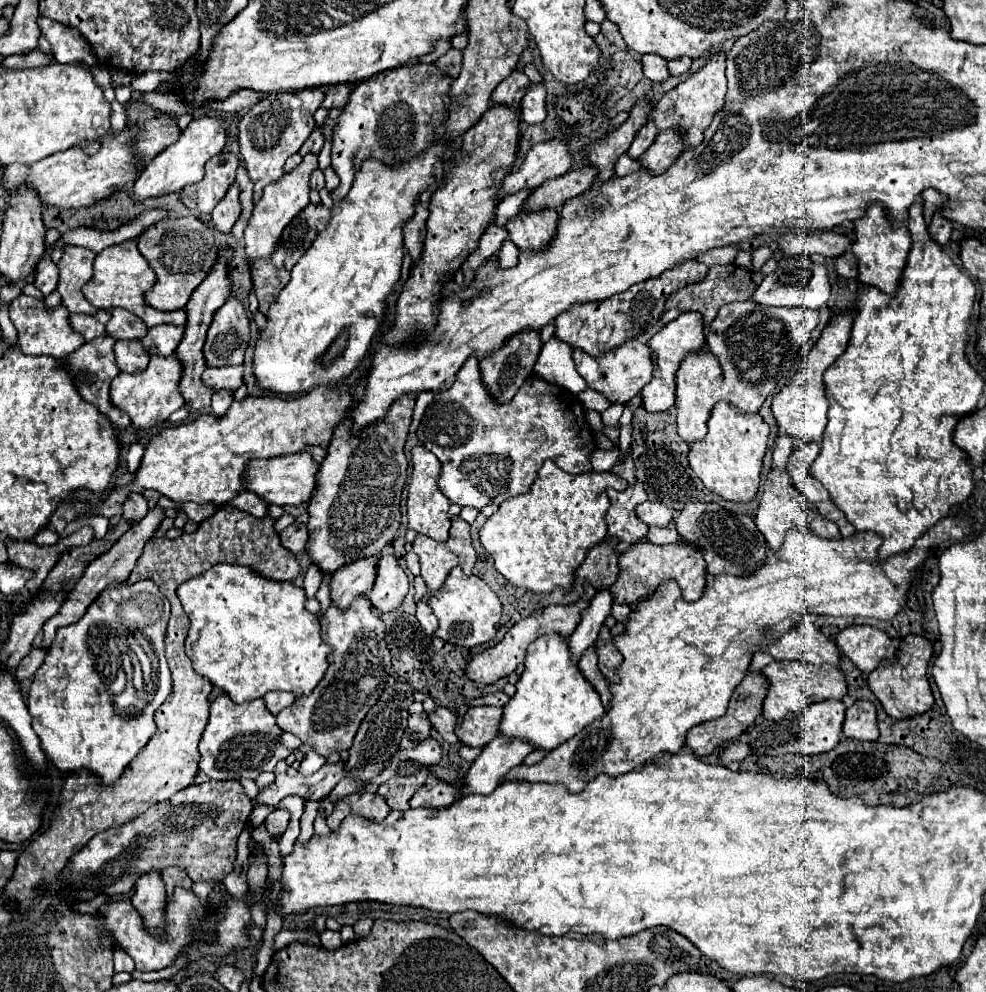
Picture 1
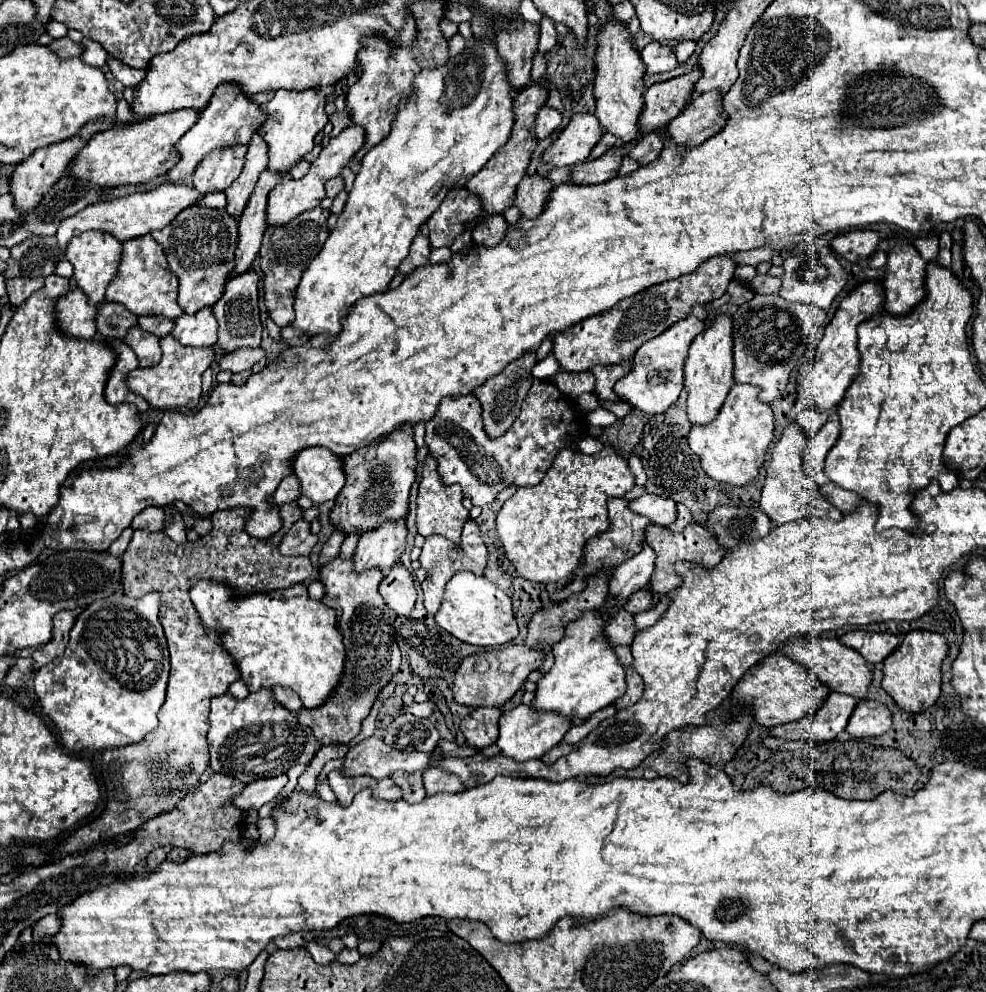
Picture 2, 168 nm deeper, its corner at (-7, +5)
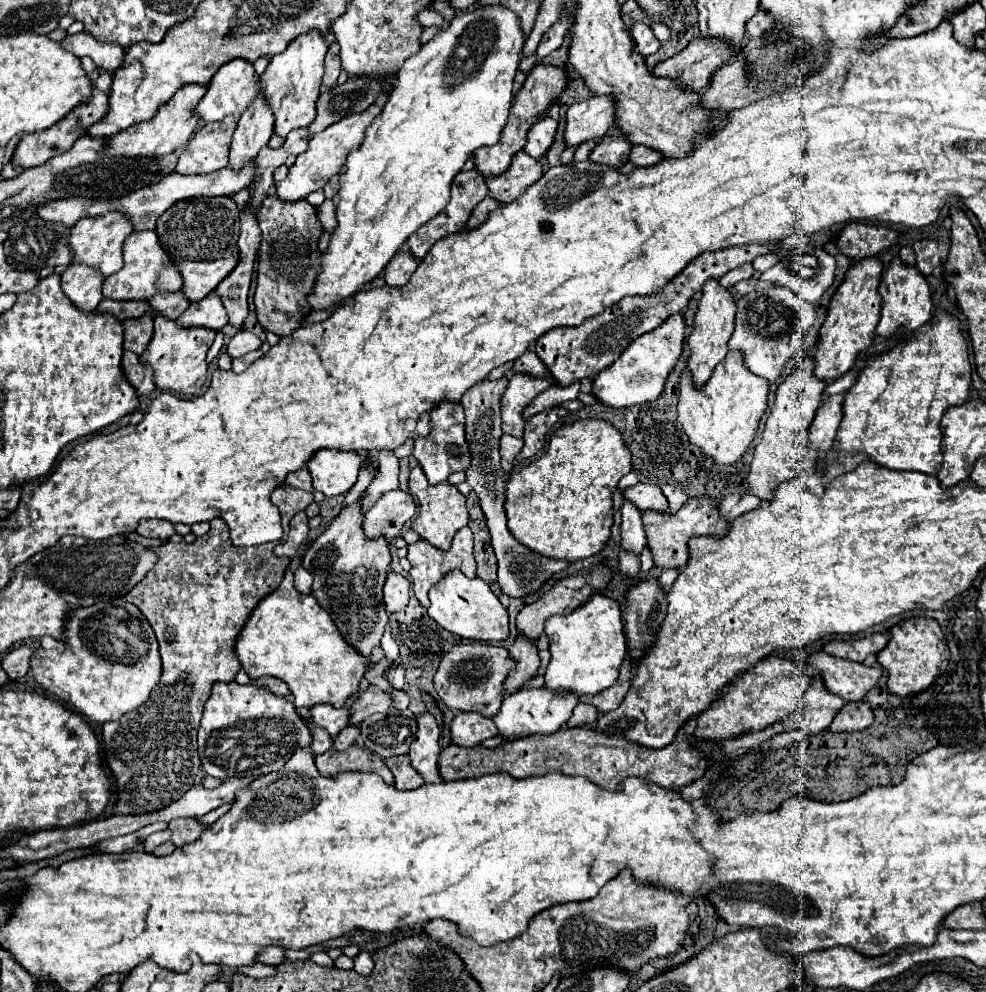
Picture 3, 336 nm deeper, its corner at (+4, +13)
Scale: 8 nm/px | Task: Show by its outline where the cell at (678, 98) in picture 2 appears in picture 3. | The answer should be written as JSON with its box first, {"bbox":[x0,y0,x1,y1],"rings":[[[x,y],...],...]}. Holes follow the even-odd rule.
{"bbox":[653,37,735,91],"rings":[[[697,37],[681,53],[661,61],[653,69],[653,75],[681,79],[691,91],[703,91],[711,83],[713,73],[731,55],[735,55],[735,51],[725,39]]]}

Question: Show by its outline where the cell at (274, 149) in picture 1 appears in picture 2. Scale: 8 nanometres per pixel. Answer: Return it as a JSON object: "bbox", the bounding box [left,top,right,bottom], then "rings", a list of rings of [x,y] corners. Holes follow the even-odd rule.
{"bbox":[256,87,328,175],"rings":[[[312,87],[304,91],[286,91],[280,89],[272,101],[260,105],[266,113],[266,121],[256,131],[268,145],[268,171],[288,175],[290,169],[300,163],[300,159],[312,151],[314,137],[318,131],[324,129],[328,117],[324,113],[328,89],[326,87]]]}

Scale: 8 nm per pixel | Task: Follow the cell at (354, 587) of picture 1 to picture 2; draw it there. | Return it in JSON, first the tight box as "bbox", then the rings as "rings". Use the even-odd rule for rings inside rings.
{"bbox":[354,521,406,573],"rings":[[[406,521],[386,523],[376,531],[364,533],[354,551],[354,571],[364,573],[368,569],[388,571],[392,563],[400,559],[406,549]]]}

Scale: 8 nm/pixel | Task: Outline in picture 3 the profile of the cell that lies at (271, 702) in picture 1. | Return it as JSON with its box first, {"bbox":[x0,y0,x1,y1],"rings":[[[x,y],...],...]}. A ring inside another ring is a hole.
{"bbox":[253,677,291,697],"rings":[[[259,677],[259,679],[255,679],[253,683],[255,683],[257,687],[267,687],[267,689],[273,691],[275,695],[283,695],[283,697],[291,695],[291,691],[287,689],[287,685],[285,685],[281,679],[277,679],[277,677]]]}

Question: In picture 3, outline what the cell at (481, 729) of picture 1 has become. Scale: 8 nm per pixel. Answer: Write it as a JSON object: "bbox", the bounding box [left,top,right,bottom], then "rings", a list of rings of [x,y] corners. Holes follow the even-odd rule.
{"bbox":[451,713,495,747],"rings":[[[457,713],[451,721],[451,741],[459,747],[477,747],[481,741],[495,735],[495,723],[477,713]]]}

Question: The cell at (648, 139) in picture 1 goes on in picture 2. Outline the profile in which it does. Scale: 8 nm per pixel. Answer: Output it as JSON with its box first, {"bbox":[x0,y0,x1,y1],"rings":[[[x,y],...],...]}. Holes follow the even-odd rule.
{"bbox":[630,131,664,165],"rings":[[[650,131],[648,135],[644,135],[644,137],[634,145],[634,149],[630,151],[630,157],[636,159],[640,165],[648,165],[648,163],[652,163],[654,159],[658,159],[662,147],[664,147],[662,135],[658,135],[656,131]]]}

